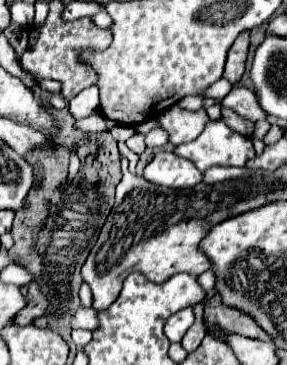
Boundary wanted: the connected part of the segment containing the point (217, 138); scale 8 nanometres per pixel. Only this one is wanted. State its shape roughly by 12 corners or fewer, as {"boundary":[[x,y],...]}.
{"boundary":[[222,119],[174,153],[200,171],[244,167],[256,155],[250,137]]}

